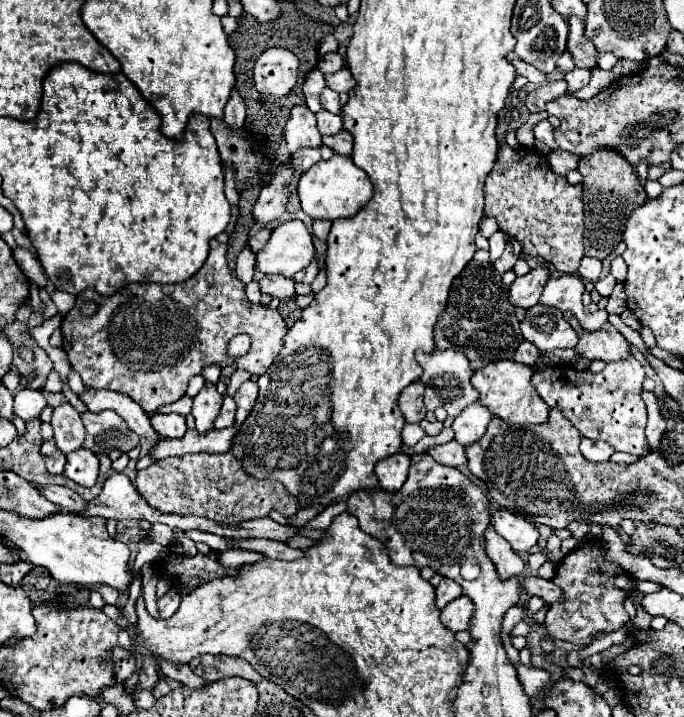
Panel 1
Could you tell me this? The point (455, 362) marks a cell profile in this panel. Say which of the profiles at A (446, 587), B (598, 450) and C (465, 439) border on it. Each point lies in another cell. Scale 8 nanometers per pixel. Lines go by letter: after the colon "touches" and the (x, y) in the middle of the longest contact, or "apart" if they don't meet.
A: apart
B: apart
C: touches (464, 407)

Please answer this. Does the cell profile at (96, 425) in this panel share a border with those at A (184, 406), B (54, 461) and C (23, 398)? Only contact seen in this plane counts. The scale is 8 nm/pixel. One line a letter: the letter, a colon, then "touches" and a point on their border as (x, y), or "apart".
A: apart
B: apart
C: apart

